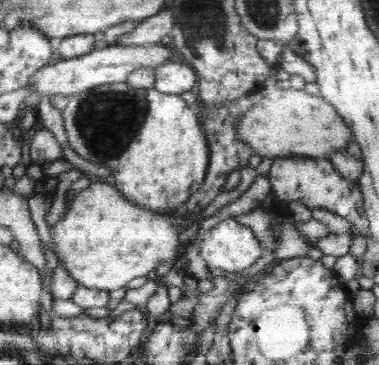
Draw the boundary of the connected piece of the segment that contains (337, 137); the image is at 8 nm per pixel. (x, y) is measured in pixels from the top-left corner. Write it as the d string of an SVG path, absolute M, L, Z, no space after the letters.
M275 74L264 82L262 99L235 120L236 134L261 157L313 157L327 159L337 150L346 150L353 140L349 125L323 97L293 88L279 89Z

